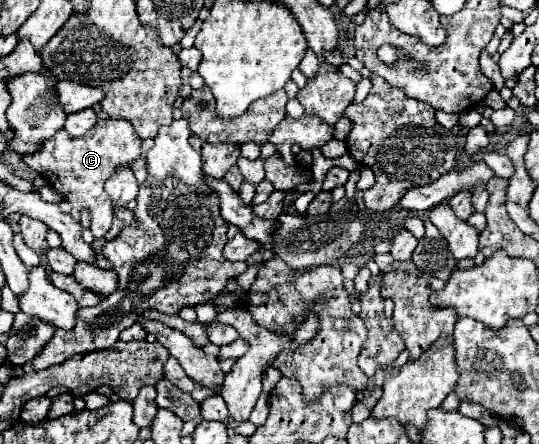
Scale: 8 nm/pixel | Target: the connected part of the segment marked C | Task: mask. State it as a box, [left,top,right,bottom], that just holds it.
[21,118,141,238]

